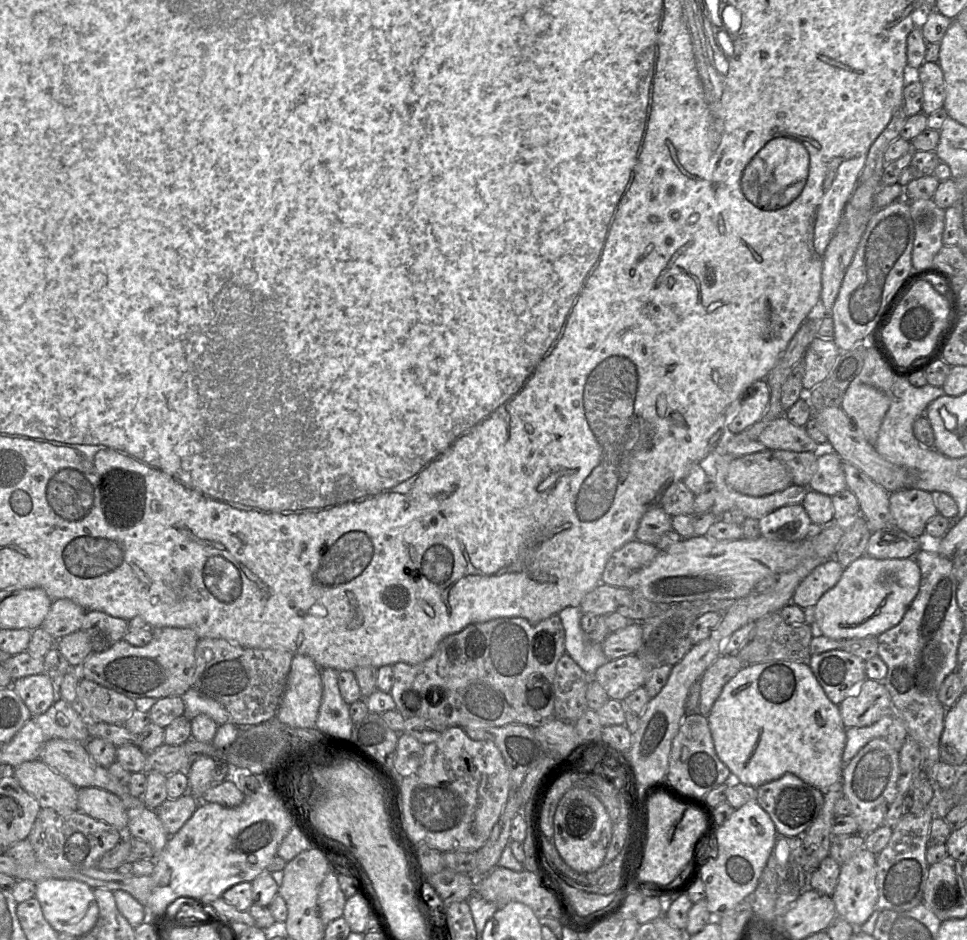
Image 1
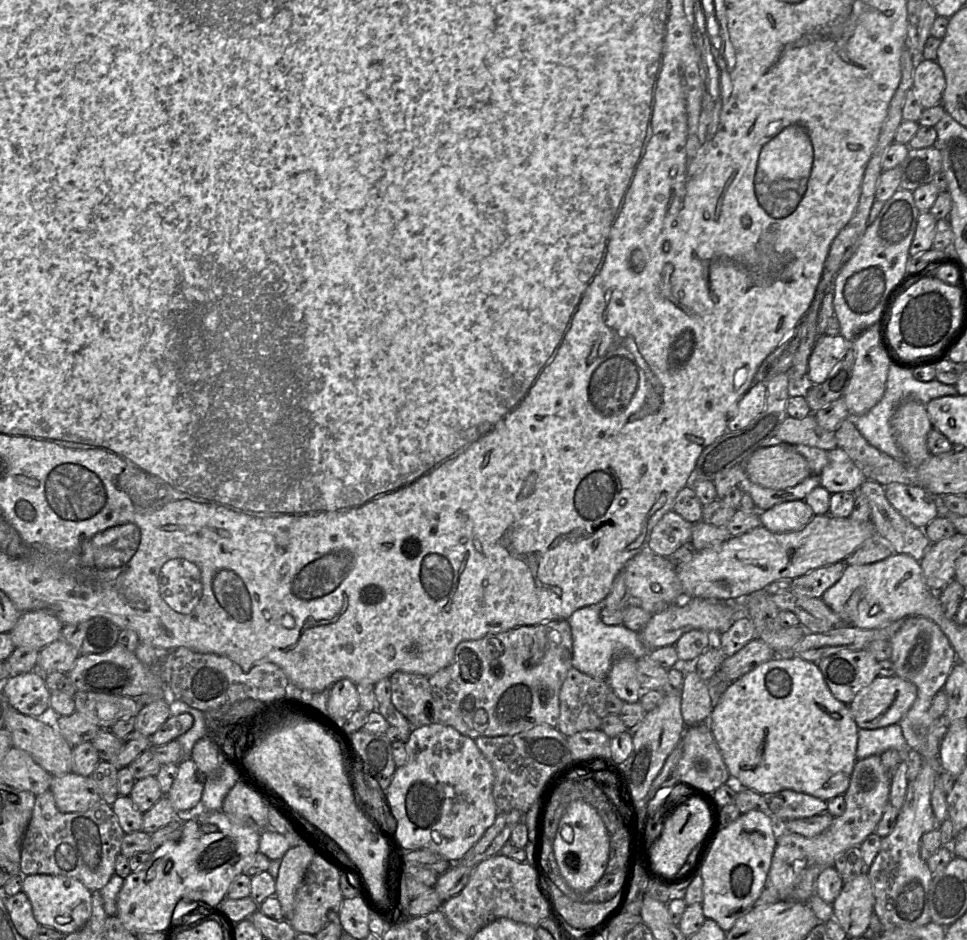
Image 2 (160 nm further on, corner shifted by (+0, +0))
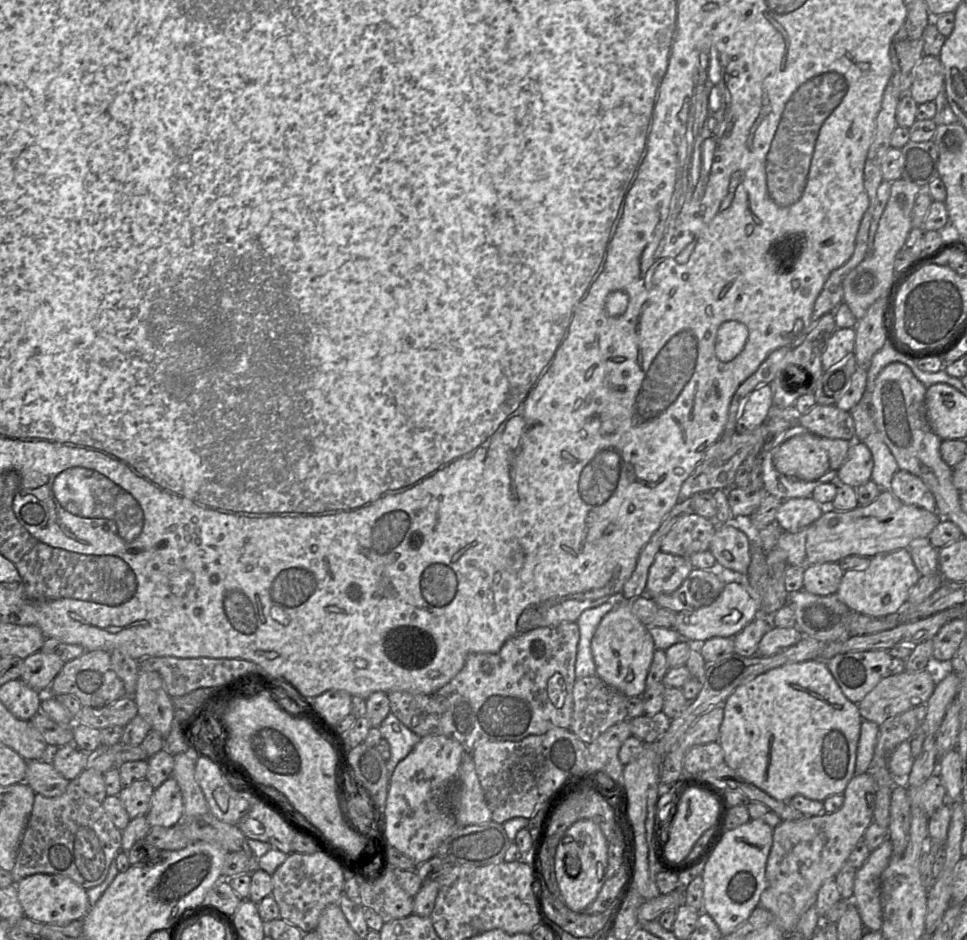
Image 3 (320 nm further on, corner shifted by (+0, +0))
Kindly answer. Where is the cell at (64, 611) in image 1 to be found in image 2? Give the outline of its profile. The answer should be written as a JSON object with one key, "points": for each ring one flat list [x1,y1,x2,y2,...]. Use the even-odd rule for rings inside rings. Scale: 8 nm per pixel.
{"points":[[32,610,22,612,9,634,15,647,42,649,60,639,62,628,63,624,53,613]]}

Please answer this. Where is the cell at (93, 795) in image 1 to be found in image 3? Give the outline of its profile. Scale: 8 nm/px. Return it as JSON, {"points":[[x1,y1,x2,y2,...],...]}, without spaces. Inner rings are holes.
{"points":[[42,759,27,761,24,782,34,790,35,794,56,797,65,792,70,781,55,769,49,759]]}

